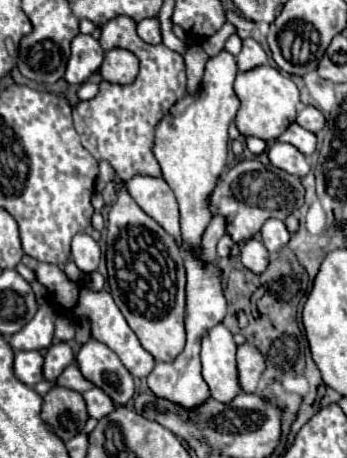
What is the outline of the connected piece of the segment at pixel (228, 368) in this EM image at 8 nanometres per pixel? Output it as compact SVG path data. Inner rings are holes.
M224 324L214 326L202 340L202 376L210 386L212 398L232 402L242 394L236 368L236 342Z

